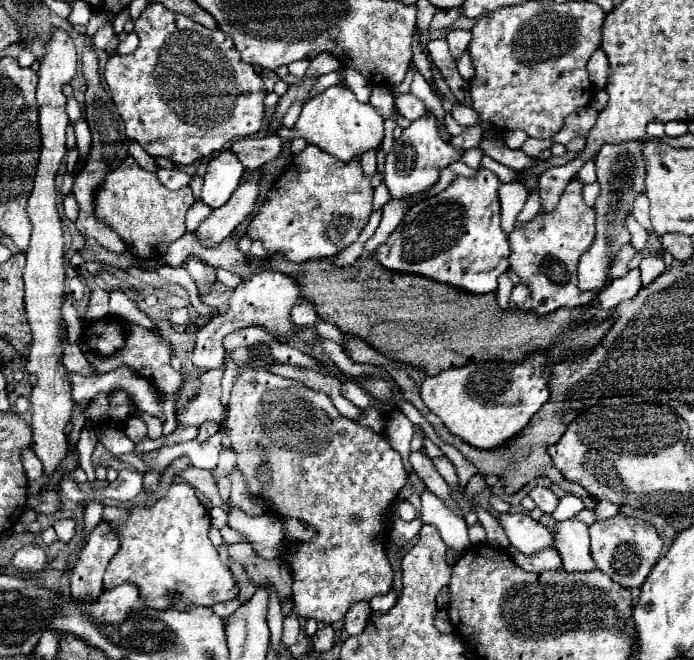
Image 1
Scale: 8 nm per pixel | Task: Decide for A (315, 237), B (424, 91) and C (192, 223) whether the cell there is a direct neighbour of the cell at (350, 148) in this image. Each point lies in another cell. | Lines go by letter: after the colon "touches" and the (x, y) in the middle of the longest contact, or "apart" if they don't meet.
A: touches (332, 155)
B: apart
C: apart

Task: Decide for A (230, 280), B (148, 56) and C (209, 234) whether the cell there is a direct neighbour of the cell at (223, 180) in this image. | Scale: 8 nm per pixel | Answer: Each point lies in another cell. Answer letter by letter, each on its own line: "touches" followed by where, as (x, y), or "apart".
A: apart
B: touches (217, 152)
C: touches (233, 191)

